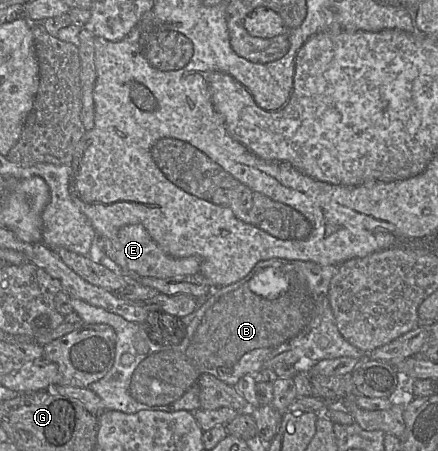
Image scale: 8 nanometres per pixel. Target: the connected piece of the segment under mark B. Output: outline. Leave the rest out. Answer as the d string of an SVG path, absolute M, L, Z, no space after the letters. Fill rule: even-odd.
M268 259L258 262L250 273L243 279L219 288L214 288L212 292L203 300L200 300L199 307L190 315L180 318L186 326L186 335L184 339L177 345L164 346L155 344L149 338L142 324L133 323L125 320L120 315L108 312L102 308L95 307L79 299L71 299L71 307L83 321L84 324L106 324L112 327L116 334L114 363L109 372L100 380L92 383L88 388L92 390L102 401L104 410L120 411L126 414L132 414L143 410L155 410L175 412L180 410L193 412L201 408L199 400L199 377L202 374L210 374L220 381L235 386L241 377L247 374L255 375L264 368L265 362L273 357L293 349L300 349L303 353L303 363L309 361L322 361L326 359L336 359L339 357L359 358L367 354L363 350L349 343L340 333L336 319L333 314L332 307L329 301L329 286L333 276L337 273L337 265L320 265L310 261L286 260L286 259ZM134 338L142 338L147 345L146 353L138 353L134 347ZM129 353L135 357L135 360L129 366L121 363L123 354Z

